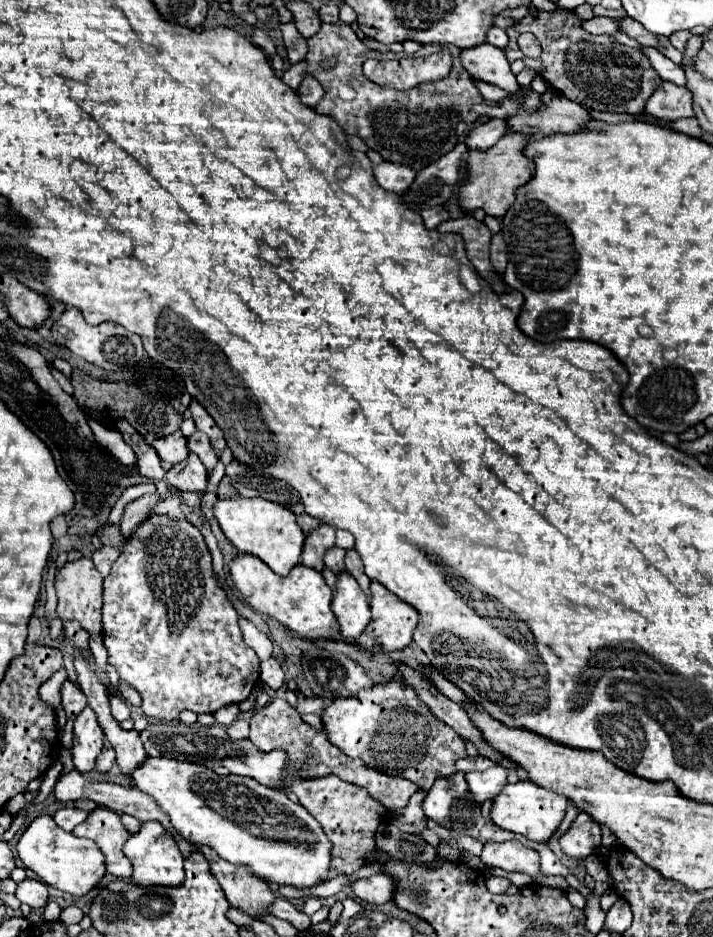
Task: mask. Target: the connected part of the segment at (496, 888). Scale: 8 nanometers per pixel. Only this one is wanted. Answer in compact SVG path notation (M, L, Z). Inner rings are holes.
M493 876L493 878L487 880L487 888L489 888L491 894L503 894L509 886L511 886L511 884L509 884L505 878L497 878L497 876Z

